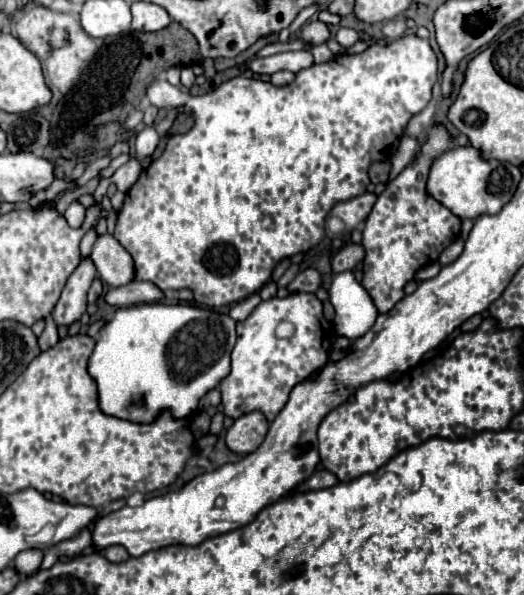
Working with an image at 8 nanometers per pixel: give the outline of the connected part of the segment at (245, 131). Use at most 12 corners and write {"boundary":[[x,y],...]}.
{"boundary":[[415,34],[273,86],[195,126],[129,188],[135,280],[259,292],[367,190],[437,54]]}

